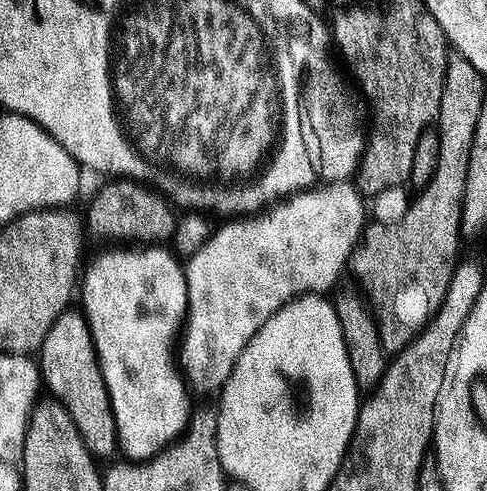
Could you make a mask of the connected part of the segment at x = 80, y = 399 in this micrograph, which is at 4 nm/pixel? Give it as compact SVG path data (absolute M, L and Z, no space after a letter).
M62 320L53 325L47 340L41 345L39 351L39 365L41 377L52 397L67 408L71 420L75 420L75 428L79 428L79 436L83 436L85 446L93 453L94 459L109 458L119 450L117 437L117 421L113 406L109 402L109 389L105 383L105 371L101 368L101 360L97 353L97 345L93 342L93 331L88 321L68 322Z

